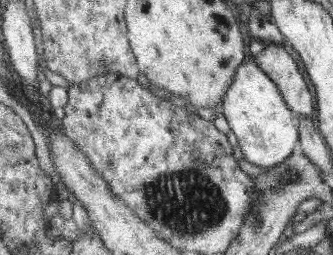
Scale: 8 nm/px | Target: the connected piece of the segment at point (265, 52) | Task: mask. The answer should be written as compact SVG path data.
M268 44L254 58L258 65L280 89L287 108L298 116L309 117L313 112L313 96L303 80L295 60L283 50L283 45Z

